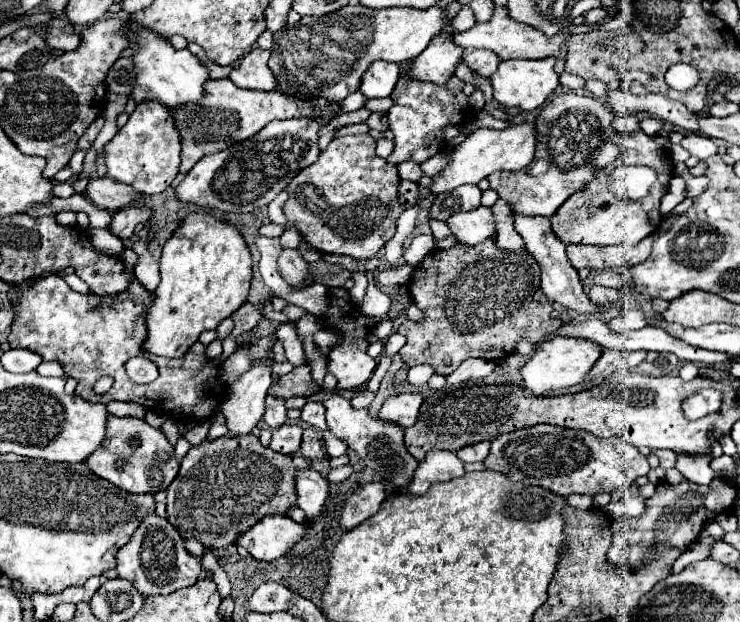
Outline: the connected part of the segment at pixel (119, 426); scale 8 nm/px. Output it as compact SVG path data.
M109 416L105 446L93 452L85 462L89 470L93 470L97 476L109 480L111 484L129 494L153 494L165 490L179 470L173 446L167 442L163 432L149 426L145 420L117 416Z

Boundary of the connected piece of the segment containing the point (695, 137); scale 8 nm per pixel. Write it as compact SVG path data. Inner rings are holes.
M689 134L683 138L681 146L691 154L695 156L697 160L707 160L711 158L713 154L717 154L717 144L711 140L711 138L705 138L705 136L699 136L699 134Z

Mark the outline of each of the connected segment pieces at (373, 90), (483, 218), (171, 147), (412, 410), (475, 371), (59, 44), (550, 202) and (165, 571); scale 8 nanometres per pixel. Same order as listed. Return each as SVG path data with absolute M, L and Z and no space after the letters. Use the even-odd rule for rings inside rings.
M375 60L369 66L369 70L363 74L359 92L367 98L387 98L393 92L393 86L397 84L399 74L401 74L399 64Z
M479 206L473 212L453 214L453 218L447 220L447 226L451 228L451 232L459 242L469 246L475 246L479 242L485 242L487 238L497 236L495 214L487 206Z
M157 100L139 102L135 112L129 116L127 124L115 134L111 142L105 144L107 152L107 178L115 182L129 184L141 194L161 194L165 192L175 176L179 174L179 152L181 152L181 134L177 130L175 118L167 106Z
M399 394L389 398L383 408L379 410L379 418L383 422L397 424L399 428L409 428L415 424L419 408L421 408L421 394Z
M469 358L465 360L459 370L455 370L453 374L449 374L447 382L451 386L459 386L463 382L469 382L469 380L483 380L487 378L491 372L495 370L495 362L485 362L485 360L475 360L475 358Z
M53 18L47 24L47 42L57 50L75 50L81 44L81 34L73 26L65 26L61 18Z
M573 92L555 94L537 118L537 152L531 166L519 172L493 172L489 186L509 202L513 212L525 216L553 216L557 208L621 154L613 142L615 114L599 100Z
M147 514L139 528L133 532L131 540L117 550L117 572L121 578L133 582L133 586L145 594L171 594L183 586L195 584L201 572L201 564L195 556L185 550L179 532L161 516Z

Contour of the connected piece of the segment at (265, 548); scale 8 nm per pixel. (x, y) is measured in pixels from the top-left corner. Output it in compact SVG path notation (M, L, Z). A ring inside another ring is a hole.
M267 516L243 534L237 544L245 546L255 560L271 562L285 556L303 536L307 528L289 516Z

